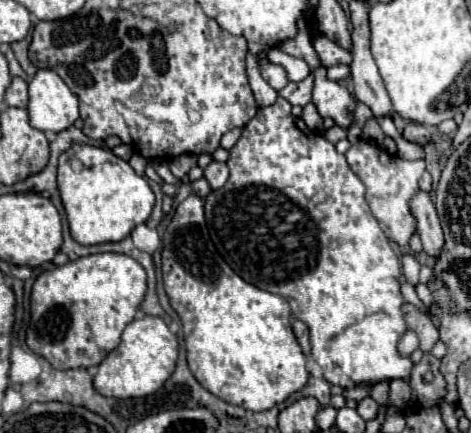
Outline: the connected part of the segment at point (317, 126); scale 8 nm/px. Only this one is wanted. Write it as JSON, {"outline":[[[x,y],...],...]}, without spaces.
{"outline":[[[309,102],[309,104],[303,106],[303,114],[301,114],[301,118],[303,118],[303,122],[305,122],[311,130],[323,132],[323,120],[321,120],[321,116],[317,114],[317,108],[315,108],[313,102]]]}

